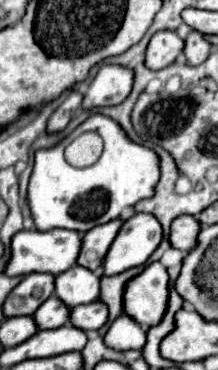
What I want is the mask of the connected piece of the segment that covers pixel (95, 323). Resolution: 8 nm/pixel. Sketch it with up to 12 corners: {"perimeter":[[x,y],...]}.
{"perimeter":[[102,301],[78,305],[70,323],[84,331],[96,331],[108,321]]}

